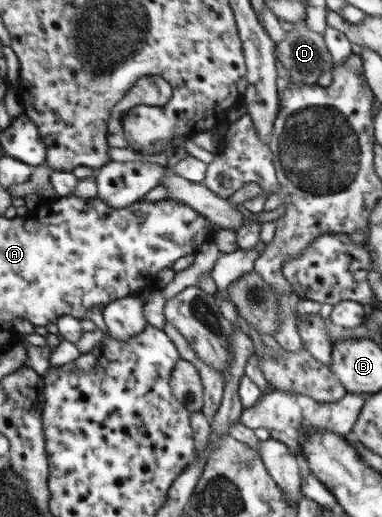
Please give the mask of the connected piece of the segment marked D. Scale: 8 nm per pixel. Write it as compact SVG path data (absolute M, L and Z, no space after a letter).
M306 19L293 23L295 28L285 33L283 41L276 42L276 56L289 68L289 78L299 84L317 84L323 72L331 75L334 69L333 57L325 45L323 35L309 29Z

